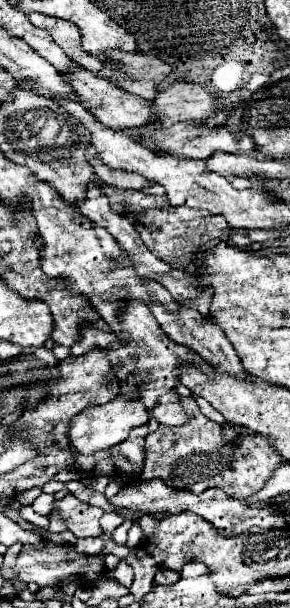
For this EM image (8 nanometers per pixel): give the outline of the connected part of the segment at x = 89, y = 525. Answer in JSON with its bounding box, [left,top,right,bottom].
[52,494,104,538]

